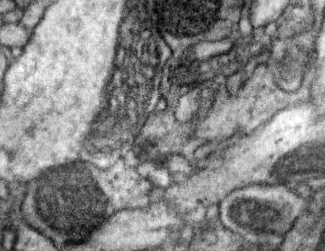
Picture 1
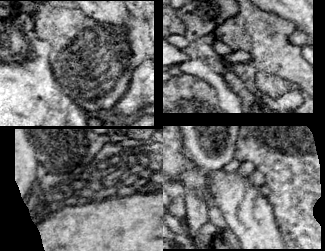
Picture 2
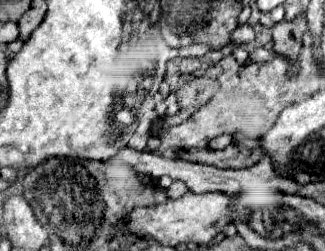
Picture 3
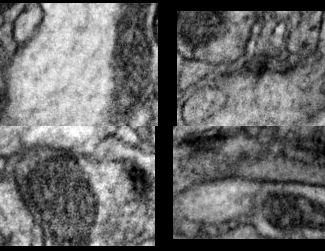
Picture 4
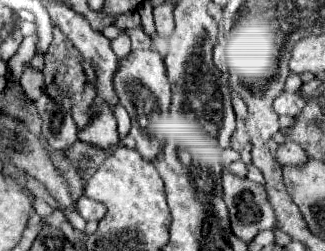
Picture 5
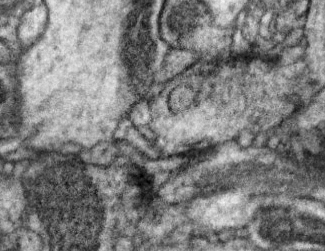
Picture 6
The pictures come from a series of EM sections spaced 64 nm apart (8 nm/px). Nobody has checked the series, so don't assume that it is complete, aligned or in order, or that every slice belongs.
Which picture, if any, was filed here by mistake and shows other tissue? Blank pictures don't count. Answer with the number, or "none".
5

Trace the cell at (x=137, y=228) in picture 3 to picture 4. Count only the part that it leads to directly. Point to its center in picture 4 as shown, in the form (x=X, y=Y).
(x=214, y=202)

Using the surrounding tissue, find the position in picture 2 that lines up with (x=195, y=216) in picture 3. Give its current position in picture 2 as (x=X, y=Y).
(x=232, y=189)

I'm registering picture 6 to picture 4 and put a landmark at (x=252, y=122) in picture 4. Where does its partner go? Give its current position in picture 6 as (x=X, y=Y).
(x=238, y=111)

